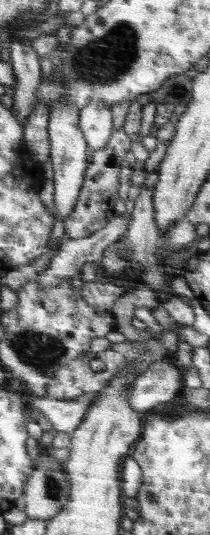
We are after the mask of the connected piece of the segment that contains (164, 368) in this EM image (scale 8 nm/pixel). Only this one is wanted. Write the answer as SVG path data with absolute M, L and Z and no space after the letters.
M168 360L153 361L128 388L127 404L133 411L147 413L172 399L183 390L184 371Z

